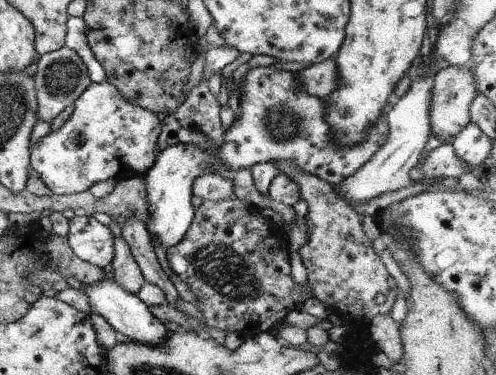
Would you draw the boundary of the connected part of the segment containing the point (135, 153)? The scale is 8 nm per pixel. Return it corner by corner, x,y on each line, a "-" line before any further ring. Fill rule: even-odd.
108,81
91,82
75,100
75,110
70,118
60,128
50,131
31,146
31,170
37,173
54,194
78,194
90,189
96,182
120,179
130,173
144,176
159,154
161,125
156,113
126,101
122,93

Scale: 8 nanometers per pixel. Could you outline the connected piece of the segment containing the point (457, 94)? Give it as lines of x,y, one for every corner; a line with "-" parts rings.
470,62
463,65
449,65
440,69
434,77
433,93
430,105
431,134
446,140
448,136
456,136
462,127
470,121
469,106
477,97
477,88

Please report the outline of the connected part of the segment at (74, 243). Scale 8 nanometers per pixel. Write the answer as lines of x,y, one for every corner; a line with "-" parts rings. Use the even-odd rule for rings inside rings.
92,214
75,216
69,220
69,245
83,261
99,267
108,266
115,255
115,236
109,227
102,225

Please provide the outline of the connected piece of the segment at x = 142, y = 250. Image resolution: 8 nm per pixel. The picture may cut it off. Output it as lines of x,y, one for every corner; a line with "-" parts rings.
126,217
126,222
121,229
121,236
128,243
132,256
138,263
146,282
161,288
165,294
167,304
177,309
176,304
178,304
180,297
169,276
164,273
160,263
158,263
147,226
139,220

